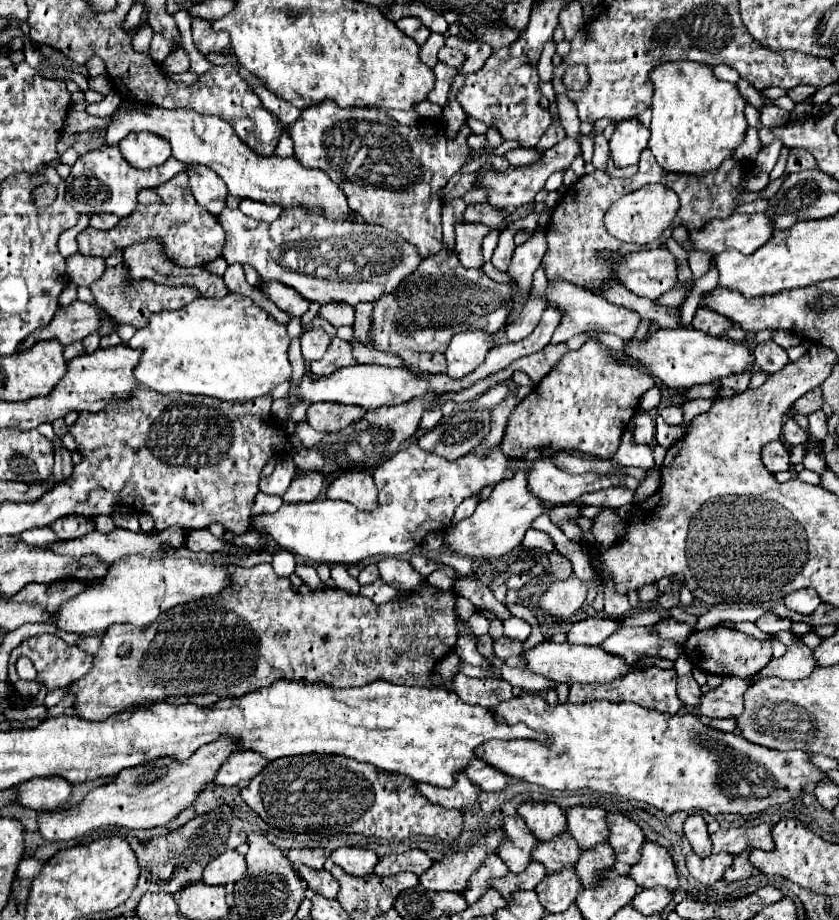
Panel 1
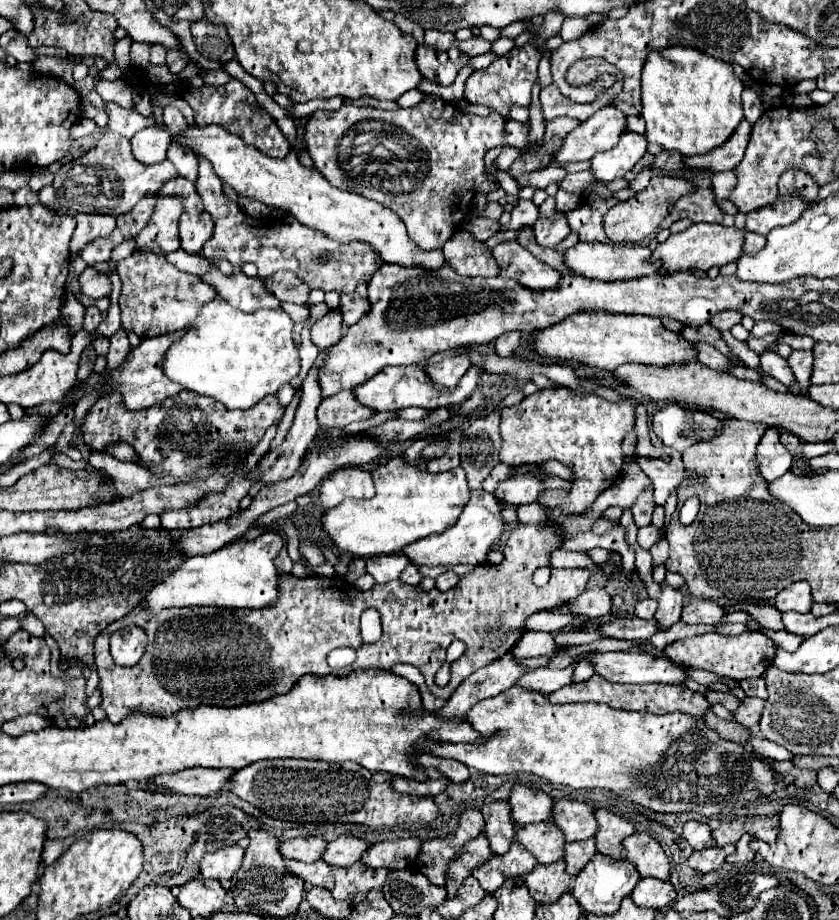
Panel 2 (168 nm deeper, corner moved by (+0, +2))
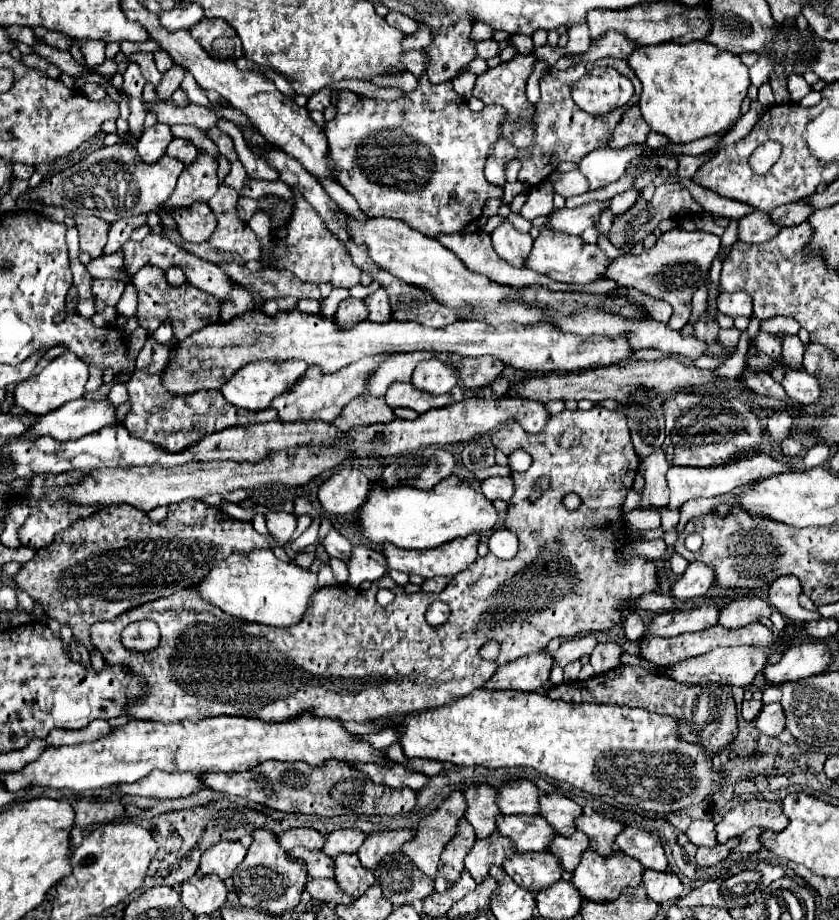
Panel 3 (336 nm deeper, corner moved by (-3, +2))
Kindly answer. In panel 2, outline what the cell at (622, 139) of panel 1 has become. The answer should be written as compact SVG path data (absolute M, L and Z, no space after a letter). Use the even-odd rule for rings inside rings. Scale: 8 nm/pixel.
M624 131L620 141L604 153L598 153L592 159L594 177L600 181L612 181L624 177L646 153L646 137L634 131Z

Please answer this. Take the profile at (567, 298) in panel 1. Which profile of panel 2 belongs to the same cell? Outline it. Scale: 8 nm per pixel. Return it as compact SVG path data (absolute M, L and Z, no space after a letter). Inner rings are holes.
M502 241L492 249L492 257L500 267L500 275L514 279L526 289L556 289L560 285L560 271L538 261L516 241Z

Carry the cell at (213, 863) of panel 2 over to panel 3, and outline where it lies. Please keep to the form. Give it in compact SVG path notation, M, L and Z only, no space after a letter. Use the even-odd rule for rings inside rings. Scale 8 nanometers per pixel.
M219 841L217 845L209 847L201 855L201 873L215 873L221 879L231 877L235 867L243 861L247 849L239 841Z

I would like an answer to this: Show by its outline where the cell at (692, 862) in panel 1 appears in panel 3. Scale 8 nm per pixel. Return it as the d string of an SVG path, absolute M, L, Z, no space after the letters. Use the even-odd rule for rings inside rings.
M715 845L715 847L699 847L697 849L697 863L701 867L711 867L725 859L731 853L729 845Z

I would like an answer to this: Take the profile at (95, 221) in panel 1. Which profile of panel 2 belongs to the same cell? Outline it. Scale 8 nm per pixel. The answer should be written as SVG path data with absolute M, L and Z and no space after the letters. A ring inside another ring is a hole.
M78 213L76 215L76 231L70 241L70 251L80 253L90 241L94 241L98 237L108 237L114 227L116 227L116 217Z

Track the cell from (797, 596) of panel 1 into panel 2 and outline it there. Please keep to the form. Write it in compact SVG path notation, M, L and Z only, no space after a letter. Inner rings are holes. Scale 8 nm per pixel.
M798 581L790 585L788 589L782 589L776 597L776 609L778 611L798 611L798 613L808 613L810 607L814 605L812 601L812 589L806 581Z

